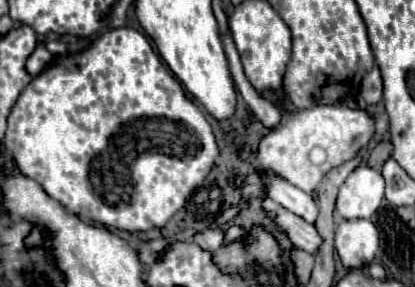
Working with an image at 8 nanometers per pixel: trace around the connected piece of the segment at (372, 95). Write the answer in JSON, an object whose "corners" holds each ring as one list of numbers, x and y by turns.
{"corners":[[374,67,360,85,360,97,368,103,368,105,376,105,382,99,382,77,380,77,380,69]]}

